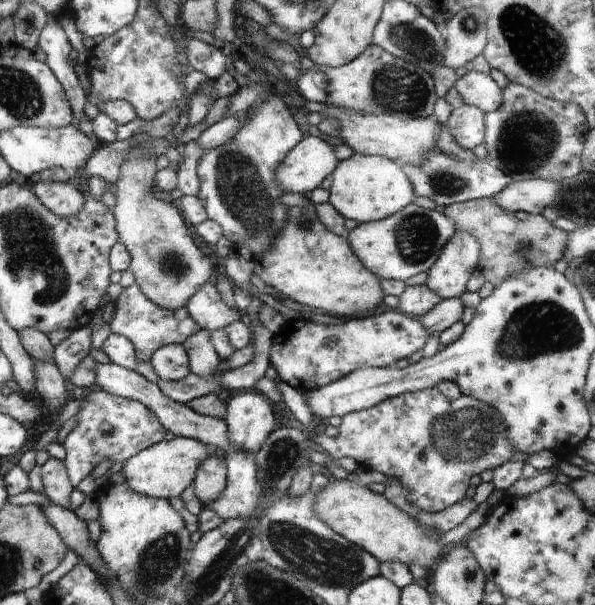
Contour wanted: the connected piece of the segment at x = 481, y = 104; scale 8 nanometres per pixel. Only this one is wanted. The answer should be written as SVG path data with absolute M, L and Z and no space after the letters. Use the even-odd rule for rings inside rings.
M476 70L467 71L454 85L465 104L479 107L485 113L502 106L502 87L487 73Z

